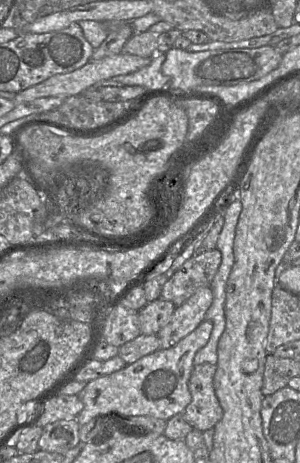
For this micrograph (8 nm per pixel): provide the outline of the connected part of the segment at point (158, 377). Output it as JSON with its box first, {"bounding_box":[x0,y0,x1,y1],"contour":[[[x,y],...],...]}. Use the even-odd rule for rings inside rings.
{"bounding_box":[77,320,212,425],"contour":[[[203,320],[175,346],[159,349],[119,371],[88,382],[77,395],[84,404],[77,416],[79,424],[84,425],[93,418],[108,413],[117,414],[124,419],[131,416],[152,416],[166,421],[183,413],[192,400],[188,383],[194,368],[194,357],[208,343],[212,330],[212,322]]]}

